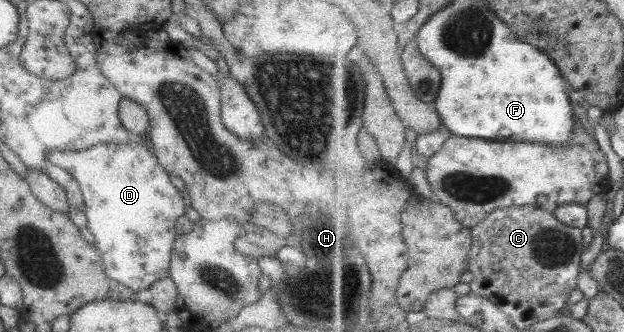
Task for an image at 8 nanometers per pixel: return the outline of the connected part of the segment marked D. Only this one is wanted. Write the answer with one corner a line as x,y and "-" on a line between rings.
143,137
125,144
100,143
81,151
53,150
46,155
47,159
57,168
69,172
78,183
82,194
86,229
94,238
92,246
109,280
117,281
133,293
148,289
149,285
169,276
170,258
176,231
176,220
184,216
185,205
178,191
171,182
169,174
157,162
155,154
145,146

